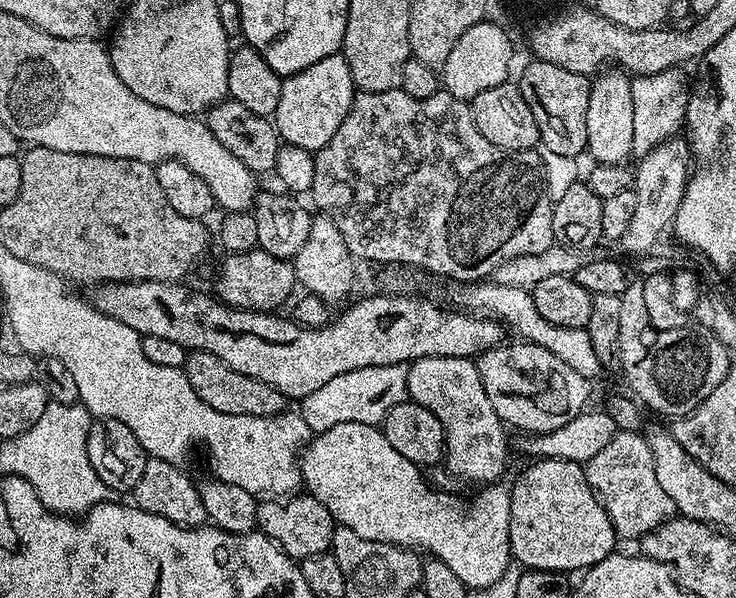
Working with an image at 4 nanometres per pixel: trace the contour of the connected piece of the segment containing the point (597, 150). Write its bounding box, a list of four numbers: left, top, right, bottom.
[586,70,634,165]

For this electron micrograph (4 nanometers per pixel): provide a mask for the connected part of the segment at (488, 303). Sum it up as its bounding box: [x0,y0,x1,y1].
[451,282,602,382]

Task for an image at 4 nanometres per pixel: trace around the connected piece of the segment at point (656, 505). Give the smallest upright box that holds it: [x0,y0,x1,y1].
[586,431,677,541]

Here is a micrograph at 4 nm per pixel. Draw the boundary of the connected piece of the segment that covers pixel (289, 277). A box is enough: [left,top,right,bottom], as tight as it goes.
[214,246,298,312]

